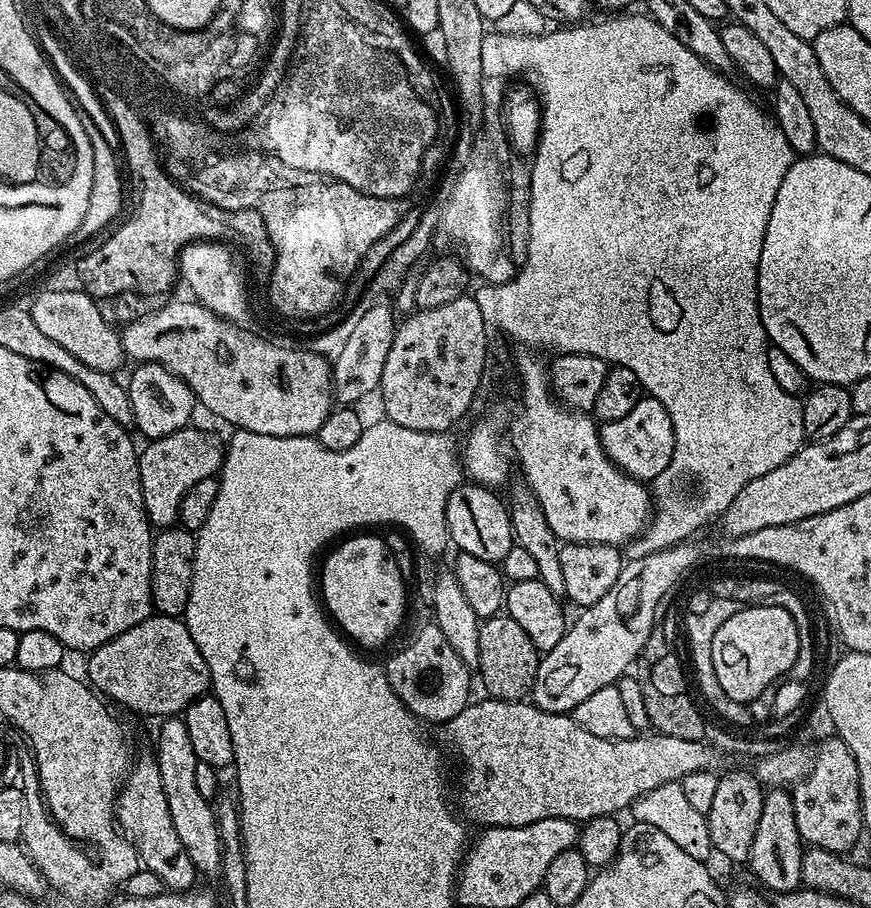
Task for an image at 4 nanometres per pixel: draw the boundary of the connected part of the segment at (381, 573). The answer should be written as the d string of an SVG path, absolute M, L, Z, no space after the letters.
M364 534L349 535L344 538L349 540L341 539L335 545L337 548L324 560L324 573L321 576L319 573L318 588L322 593L323 607L338 625L339 631L345 637L353 636L358 643L372 648L375 644L386 643L404 620L406 576L398 570L379 535L360 535Z

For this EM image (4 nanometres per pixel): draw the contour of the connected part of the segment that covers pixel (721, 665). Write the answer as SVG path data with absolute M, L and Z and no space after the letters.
M758 605L744 608L740 613L734 614L734 618L726 618L726 622L718 626L718 634L714 634L714 646L712 647L714 674L718 674L721 689L726 690L726 694L730 694L734 702L751 704L754 698L758 698L758 694L762 694L762 690L773 687L779 676L787 677L791 673L794 662L798 658L800 640L794 618L778 606Z

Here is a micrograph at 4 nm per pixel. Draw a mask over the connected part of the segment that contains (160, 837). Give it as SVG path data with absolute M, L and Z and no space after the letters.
M155 755L135 757L129 767L127 777L120 785L118 793L118 827L131 840L140 855L143 867L154 870L162 878L165 889L174 892L187 892L198 880L194 862L182 847L174 822L170 818L170 805L166 803L166 790L162 790L162 774L158 770Z

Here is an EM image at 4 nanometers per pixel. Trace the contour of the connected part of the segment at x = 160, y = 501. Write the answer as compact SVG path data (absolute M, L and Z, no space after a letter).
M189 426L157 440L147 441L139 453L140 485L149 524L157 529L171 528L179 521L184 495L202 478L216 476L224 462L225 449L208 432Z

